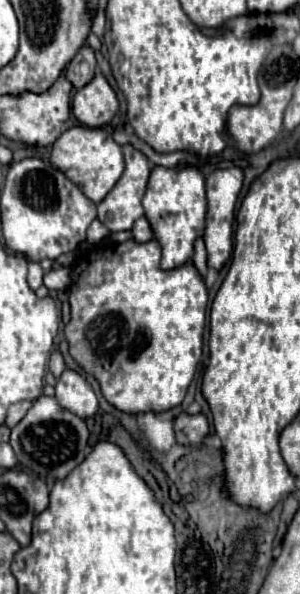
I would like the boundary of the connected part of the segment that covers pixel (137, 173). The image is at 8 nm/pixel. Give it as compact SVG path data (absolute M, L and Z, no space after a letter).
M122 145L122 153L128 155L128 167L114 189L98 203L98 219L110 231L130 231L134 221L144 215L142 197L150 177L150 165L144 153L132 145Z

